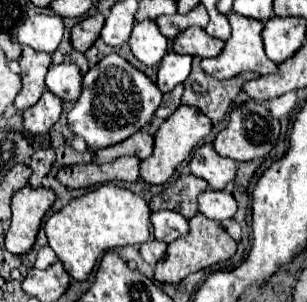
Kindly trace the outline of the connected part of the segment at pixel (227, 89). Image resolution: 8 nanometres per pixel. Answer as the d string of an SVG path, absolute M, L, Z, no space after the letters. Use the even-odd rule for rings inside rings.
M195 56L193 70L187 76L187 80L183 82L185 92L181 96L181 102L197 108L211 120L221 120L225 116L229 104L233 102L233 98L243 88L243 84L253 78L257 78L255 72L241 72L239 76L235 76L231 80L215 80L203 72L201 62Z

